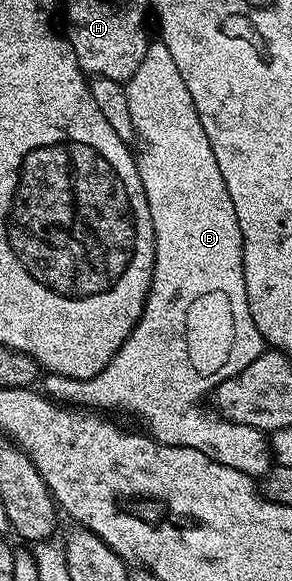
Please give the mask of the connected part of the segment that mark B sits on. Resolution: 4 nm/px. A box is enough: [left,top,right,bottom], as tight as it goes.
[42,42,274,478]

